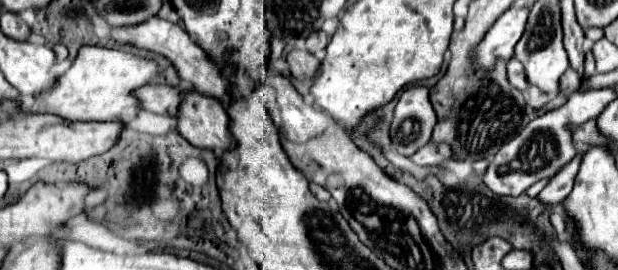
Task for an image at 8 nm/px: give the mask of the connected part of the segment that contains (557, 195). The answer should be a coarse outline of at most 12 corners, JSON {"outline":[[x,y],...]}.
{"outline":[[587,147],[557,175],[537,197],[543,203],[559,203],[571,193]]}

